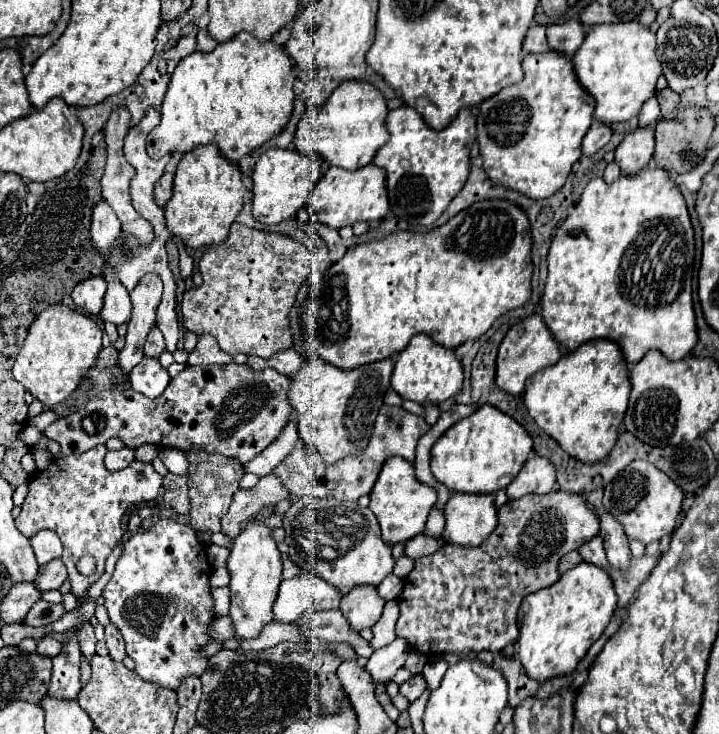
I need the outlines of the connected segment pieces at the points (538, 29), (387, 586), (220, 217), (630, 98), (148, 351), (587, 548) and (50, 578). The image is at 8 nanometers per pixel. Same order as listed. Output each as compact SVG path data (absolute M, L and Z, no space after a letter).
M541 25L529 27L525 41L523 41L523 51L525 53L545 53L545 51L549 51L549 47L545 43L545 27L541 27Z
M393 573L387 575L379 585L377 585L377 593L381 599L385 601L391 601L391 599L397 599L403 591L403 581L399 577L395 577Z
M213 145L197 147L189 155L183 155L177 165L173 195L165 205L167 229L191 249L223 243L229 235L231 223L243 209L245 195L247 189L241 183L239 167L223 159L217 147Z
M637 21L591 27L571 61L579 85L595 99L595 119L605 125L637 117L641 105L655 95L655 83L661 75L661 63L655 55L655 33Z
M157 327L151 329L145 345L143 345L143 353L145 357L153 357L159 359L159 355L165 351L165 341L161 339L161 331L157 331Z
M597 535L593 537L589 543L585 543L581 549L579 549L583 561L599 567L599 569L605 569L605 571L611 571L611 565L605 557L605 549L603 549L603 539Z
M53 559L51 563L39 569L35 585L39 591L49 591L49 589L59 589L65 581L67 581L65 565L59 559Z

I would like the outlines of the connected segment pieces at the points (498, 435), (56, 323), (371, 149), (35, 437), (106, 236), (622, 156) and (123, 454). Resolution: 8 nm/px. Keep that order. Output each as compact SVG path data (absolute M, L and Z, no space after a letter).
M479 407L473 415L461 419L437 439L431 449L431 473L453 493L497 493L515 479L531 451L533 439L529 439L527 431L519 423L513 423L509 415L501 415L495 407Z
M63 303L49 307L33 321L33 327L29 329L21 353L13 365L13 375L35 399L51 409L53 405L65 401L95 365L101 351L101 335L103 329L93 317L81 315Z
M341 83L321 108L306 108L295 131L295 149L323 159L333 167L357 171L369 165L377 149L389 139L385 117L385 101L373 87L365 87L363 83Z
M27 425L23 431L21 431L21 441L29 447L33 447L37 441L41 439L41 431L35 427L35 425Z
M101 199L97 201L93 209L93 221L91 221L91 237L99 253L107 253L109 247L113 245L113 239L117 239L117 231L121 231L121 223L117 215L113 213L111 205Z
M639 127L629 133L615 151L615 163L623 175L637 175L653 157L653 127Z
M123 447L121 451L109 451L105 455L105 467L109 471L117 471L117 469L125 469L129 463L135 461L135 455L133 455L133 449L129 447Z

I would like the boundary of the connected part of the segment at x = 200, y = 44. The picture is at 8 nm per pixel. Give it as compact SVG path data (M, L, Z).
M201 29L197 33L197 45L195 45L195 51L211 51L217 43L209 37L209 33L205 29Z

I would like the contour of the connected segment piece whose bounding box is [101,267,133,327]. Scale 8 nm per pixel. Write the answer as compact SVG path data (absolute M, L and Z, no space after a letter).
M109 267L103 269L103 277L107 279L109 287L105 293L105 305L101 311L101 319L117 327L123 323L129 323L131 309L133 309L129 293L125 291L125 287L121 287L121 283L117 283L117 277L113 275L113 271L109 271Z

